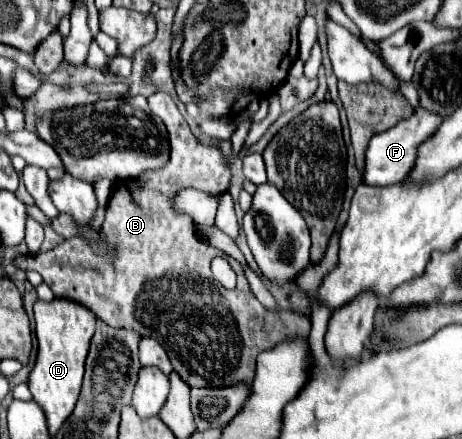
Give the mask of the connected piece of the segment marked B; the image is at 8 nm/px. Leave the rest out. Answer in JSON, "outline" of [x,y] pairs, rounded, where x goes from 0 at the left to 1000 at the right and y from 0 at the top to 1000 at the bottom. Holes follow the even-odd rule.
{"outline":[[[359,212],[329,216],[320,226],[320,239],[333,262],[351,267],[364,294],[368,362],[359,380],[346,380],[338,390],[316,390],[294,408],[268,408],[260,426],[247,431],[225,499],[225,544],[238,563],[247,563],[247,581],[225,590],[225,581],[199,572],[190,549],[160,540],[117,563],[113,572],[87,576],[82,585],[39,585],[35,604],[52,617],[56,613],[82,617],[121,677],[156,681],[182,695],[229,740],[251,749],[290,749],[307,768],[333,768],[351,790],[359,786],[359,804],[372,822],[377,845],[411,882],[489,882],[494,872],[511,872],[519,863],[545,872],[545,854],[554,841],[554,809],[606,781],[615,768],[636,768],[636,763],[662,768],[671,759],[671,736],[667,727],[615,704],[606,708],[571,704],[550,677],[550,667],[541,663],[541,649],[528,631],[519,599],[498,581],[481,576],[476,567],[433,549],[416,494],[377,481],[372,453],[394,431],[416,426],[450,444],[489,440],[502,403],[498,371],[472,335],[442,330],[420,312],[420,303],[411,298],[407,280],[390,262],[368,216]],[[463,585],[485,585],[498,599],[498,608],[515,622],[515,654],[506,663],[485,658],[459,631],[455,595]]]}

